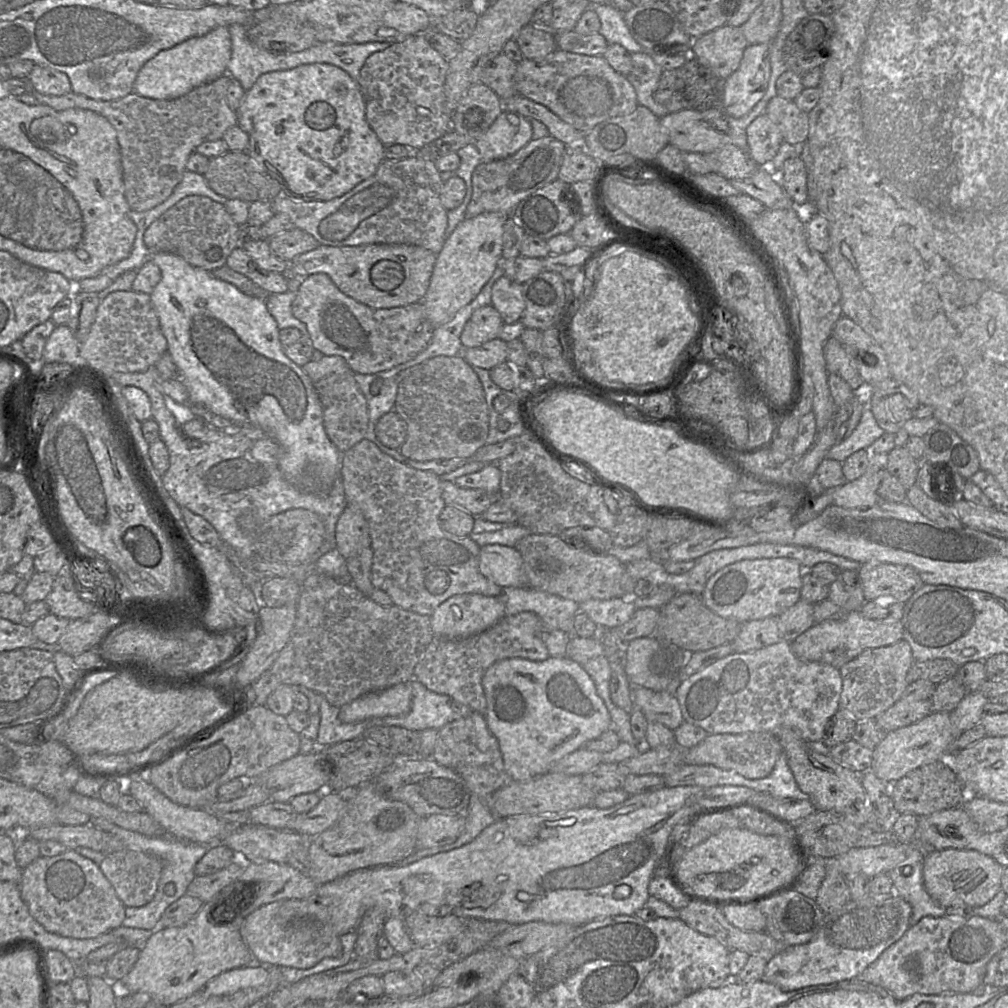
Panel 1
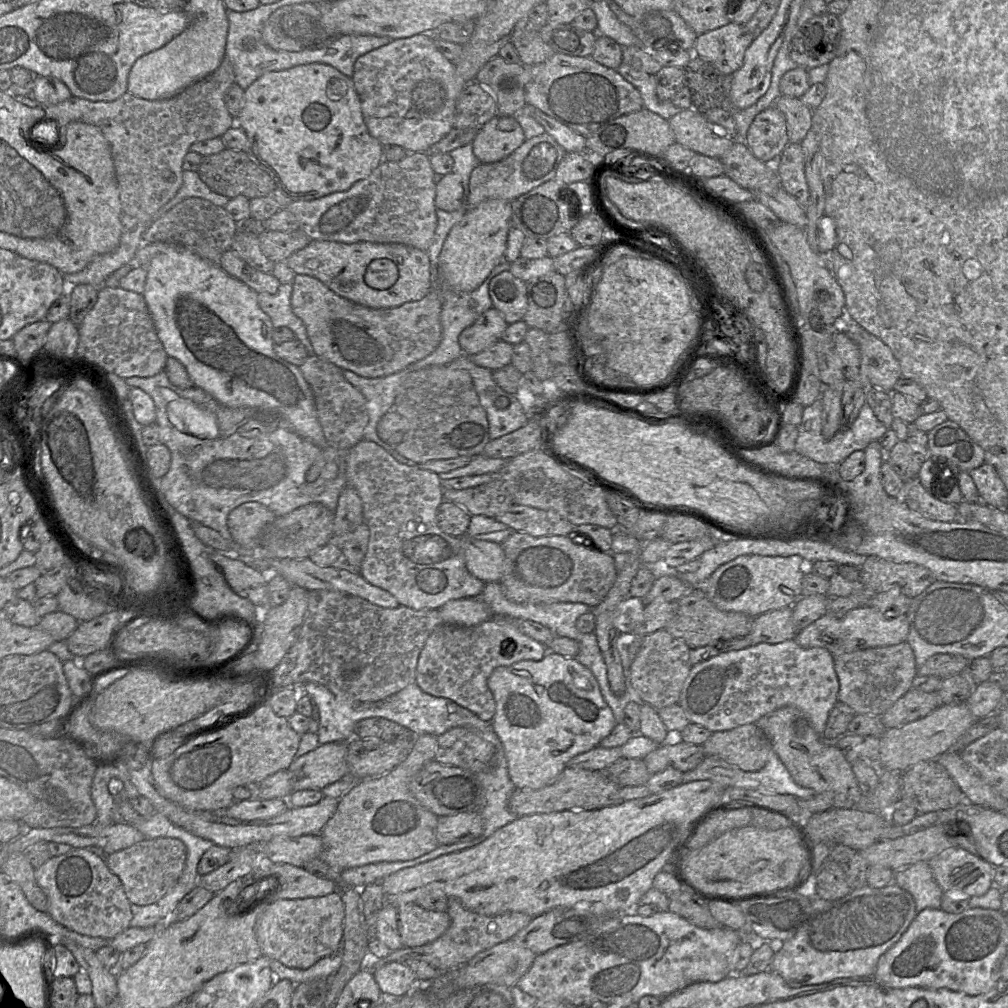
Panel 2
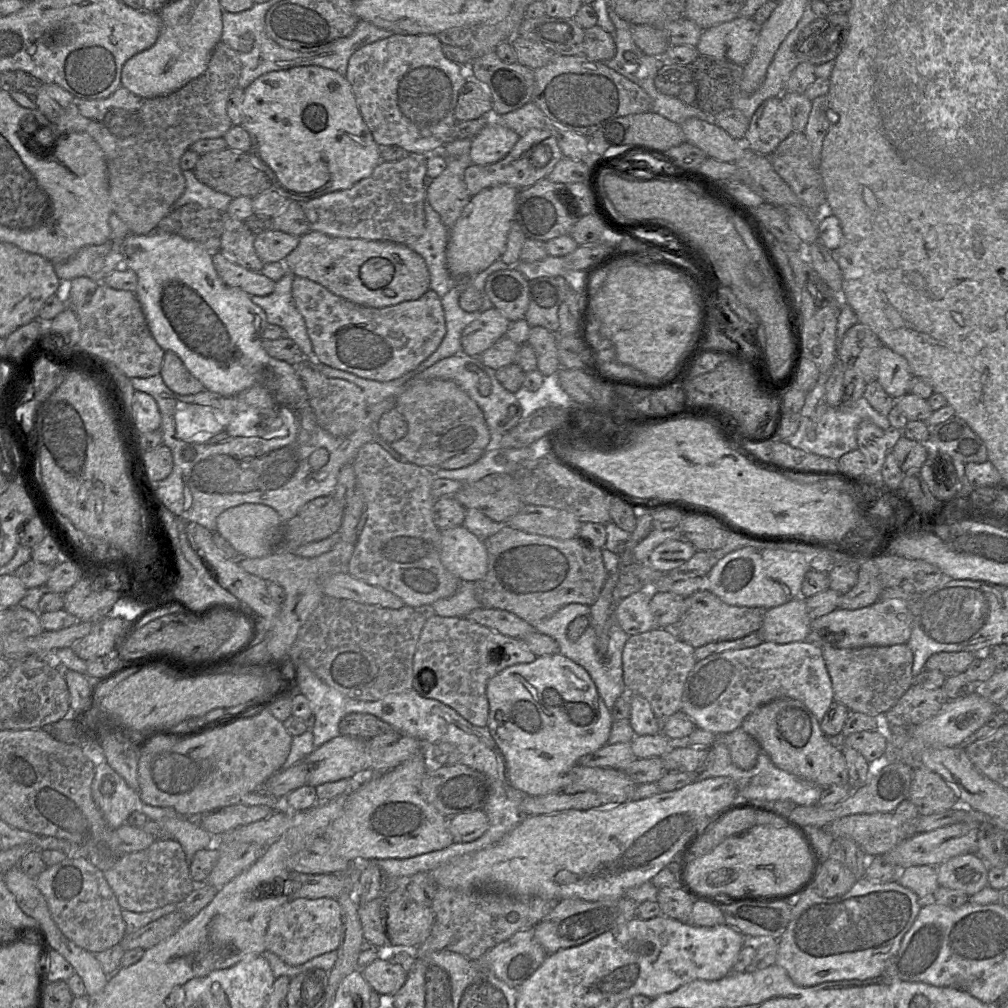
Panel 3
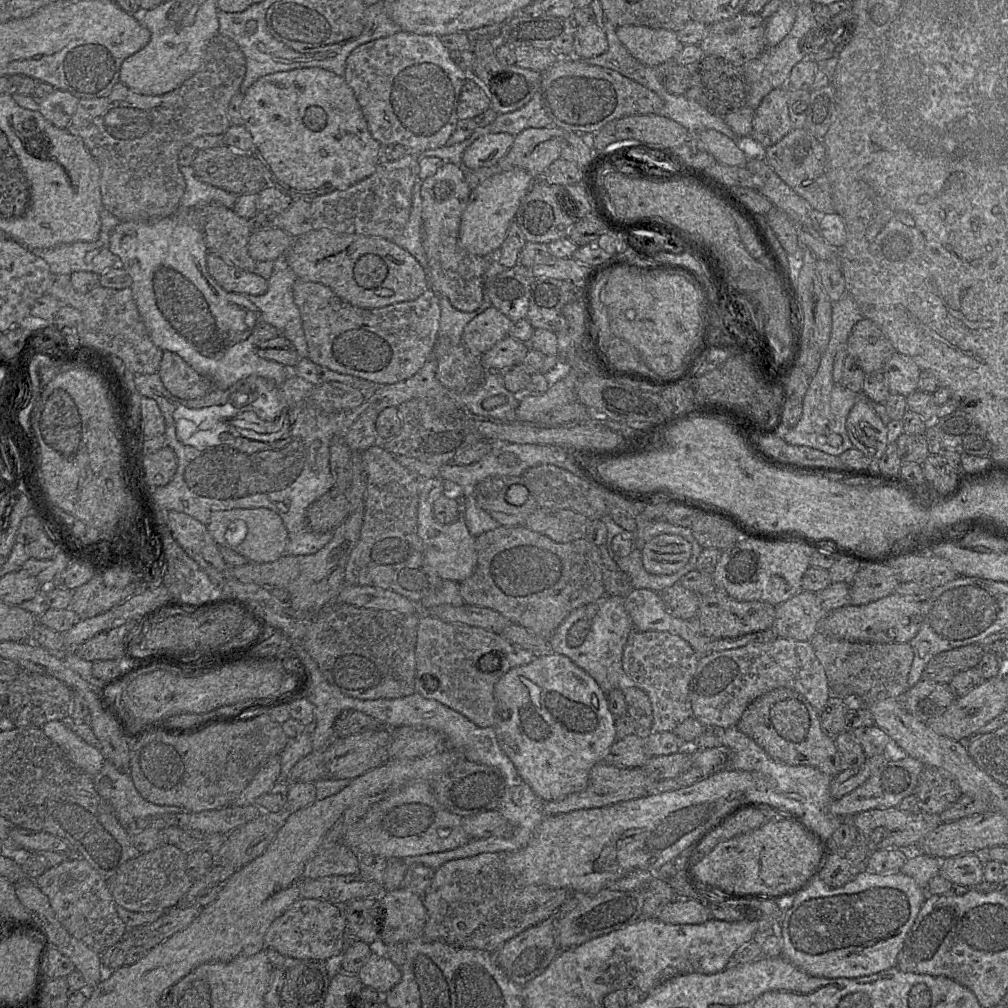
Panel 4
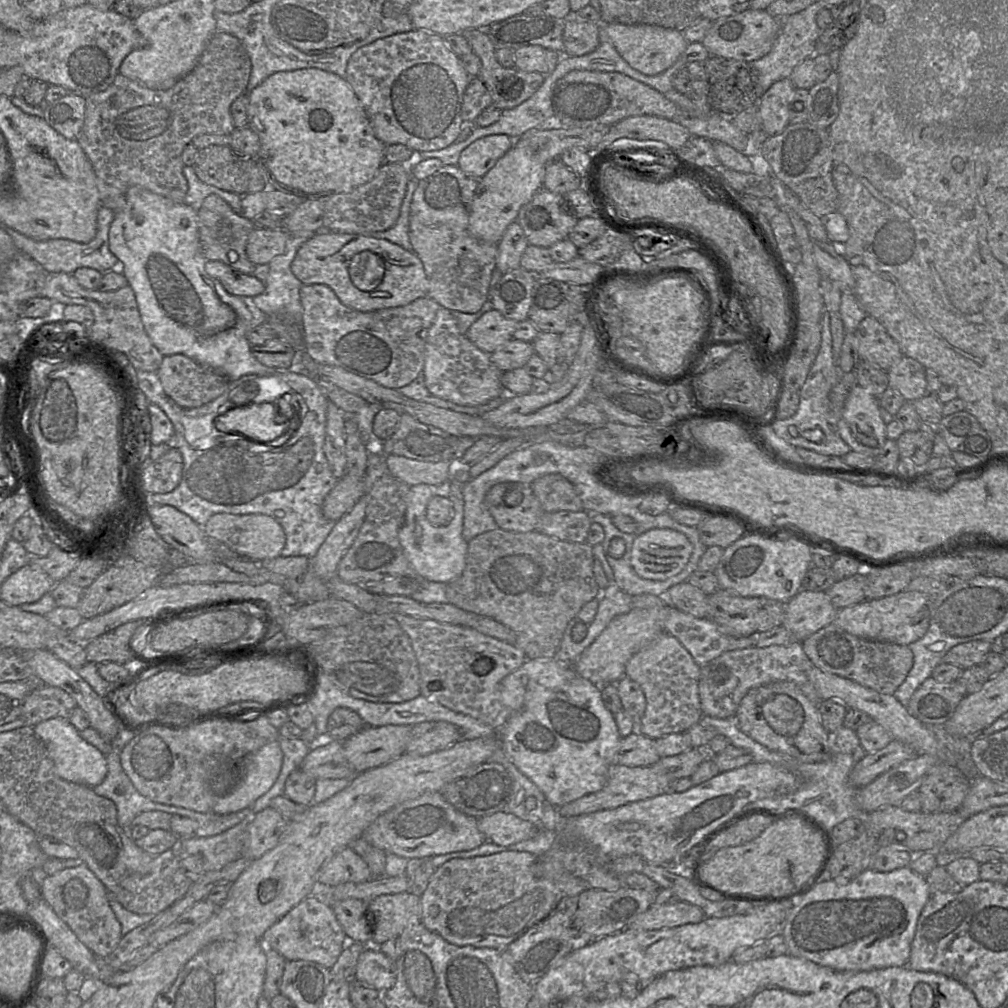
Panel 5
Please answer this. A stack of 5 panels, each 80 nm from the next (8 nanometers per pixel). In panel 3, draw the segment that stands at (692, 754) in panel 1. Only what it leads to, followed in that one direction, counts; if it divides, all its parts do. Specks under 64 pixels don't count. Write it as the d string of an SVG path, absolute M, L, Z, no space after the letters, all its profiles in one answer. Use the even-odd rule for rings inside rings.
M741 727L718 736L722 736L722 741L730 752L731 760L737 767L749 770L755 766L758 755L762 751L761 746Z

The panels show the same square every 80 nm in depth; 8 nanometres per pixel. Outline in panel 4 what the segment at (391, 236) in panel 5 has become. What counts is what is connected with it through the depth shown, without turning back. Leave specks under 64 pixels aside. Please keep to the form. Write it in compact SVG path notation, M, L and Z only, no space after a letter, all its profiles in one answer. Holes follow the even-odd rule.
M418 179L413 188L412 208L409 221L403 232L390 241L393 241L414 256L427 274L427 258L422 244L421 212L422 198L420 194L420 180Z

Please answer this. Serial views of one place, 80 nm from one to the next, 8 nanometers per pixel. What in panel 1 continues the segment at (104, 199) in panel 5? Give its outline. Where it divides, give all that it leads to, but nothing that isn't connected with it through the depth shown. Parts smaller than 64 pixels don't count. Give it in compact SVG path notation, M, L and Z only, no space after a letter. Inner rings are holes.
M225 74L173 100L146 98L134 92L115 101L94 100L74 92L61 96L50 96L39 93L32 84L28 84L26 92L32 95L38 104L49 106L56 111L70 108L91 110L102 115L112 124L116 130L121 151L125 198L132 211L145 212L161 204L172 194L175 187L181 182L183 174L187 170L188 158L196 152L197 146L204 142L221 139L226 130L237 125L237 113L229 107L226 99L230 78L229 74Z

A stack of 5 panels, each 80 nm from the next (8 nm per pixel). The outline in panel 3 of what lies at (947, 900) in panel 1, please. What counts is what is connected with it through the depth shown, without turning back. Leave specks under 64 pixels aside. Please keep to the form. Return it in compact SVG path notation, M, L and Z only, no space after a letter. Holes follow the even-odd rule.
M975 853L950 858L937 867L940 886L959 890L972 896L988 884L989 866Z

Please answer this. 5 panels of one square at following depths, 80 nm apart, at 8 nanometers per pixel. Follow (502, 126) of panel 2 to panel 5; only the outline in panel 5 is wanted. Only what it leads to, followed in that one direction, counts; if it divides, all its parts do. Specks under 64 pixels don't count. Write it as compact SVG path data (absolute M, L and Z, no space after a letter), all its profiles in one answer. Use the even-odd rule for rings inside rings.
M505 134L481 137L461 152L457 166L466 175L480 179L512 147L515 140Z

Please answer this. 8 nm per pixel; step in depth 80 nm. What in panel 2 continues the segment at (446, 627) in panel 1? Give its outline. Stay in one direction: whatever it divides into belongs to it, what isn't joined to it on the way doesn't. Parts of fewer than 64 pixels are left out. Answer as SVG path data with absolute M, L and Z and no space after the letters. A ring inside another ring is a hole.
M478 597L450 600L438 609L441 622L459 626L476 626L494 616L490 606Z

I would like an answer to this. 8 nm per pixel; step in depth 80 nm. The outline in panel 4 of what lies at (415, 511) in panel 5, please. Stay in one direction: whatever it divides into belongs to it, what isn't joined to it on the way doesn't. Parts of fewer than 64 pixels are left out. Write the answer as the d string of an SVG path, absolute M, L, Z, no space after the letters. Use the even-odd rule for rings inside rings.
M439 477L424 479L420 487L417 510L417 534L422 541L423 558L443 580L460 583L470 577L477 564L475 537L470 533L465 521L459 517L450 524L439 523L433 516L433 502L447 490L447 483Z

